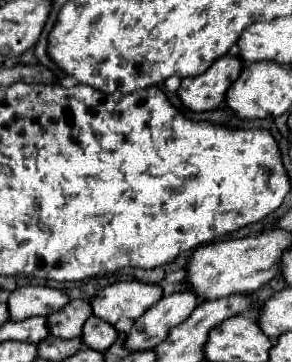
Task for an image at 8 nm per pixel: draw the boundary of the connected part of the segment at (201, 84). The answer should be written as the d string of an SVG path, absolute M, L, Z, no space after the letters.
M225 55L217 59L205 73L183 79L181 87L177 89L181 105L195 113L219 109L227 89L239 77L241 69L243 65L235 55Z

